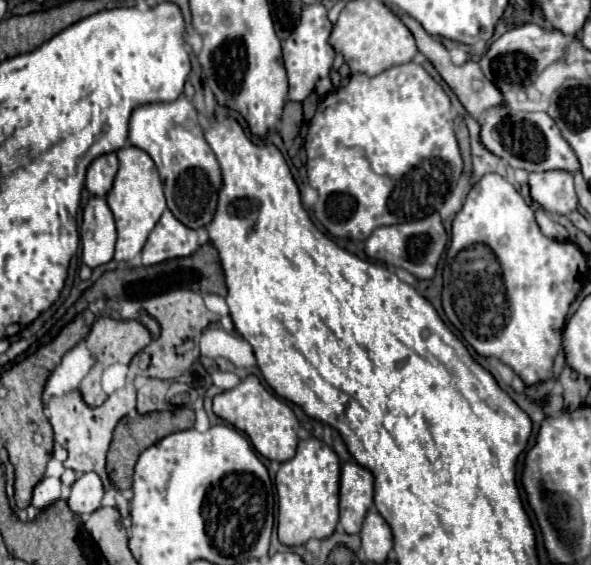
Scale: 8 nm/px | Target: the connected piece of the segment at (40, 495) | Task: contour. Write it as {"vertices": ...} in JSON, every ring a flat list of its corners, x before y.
{"vertices":[[44,478,36,488,32,496,32,504,38,512,52,506,56,500,62,498,62,482,58,478]]}

